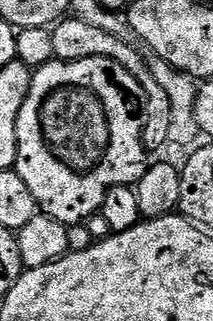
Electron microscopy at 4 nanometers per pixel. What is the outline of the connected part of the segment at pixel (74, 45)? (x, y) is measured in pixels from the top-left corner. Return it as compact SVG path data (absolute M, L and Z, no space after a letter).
M64 18L52 28L54 38L54 54L57 60L81 60L82 58L110 58L121 64L144 87L144 146L149 153L156 154L159 148L167 149L170 138L170 98L166 98L166 90L150 72L147 59L140 56L140 48L135 44L122 42L122 38L114 38L114 34L106 34L106 30L98 30L98 26L90 26L90 22L82 22L75 18Z

